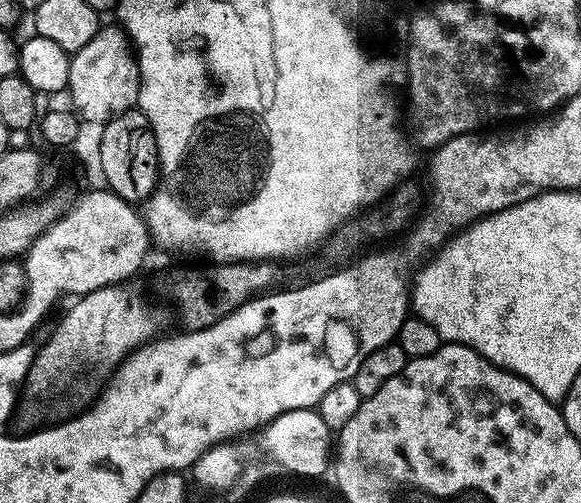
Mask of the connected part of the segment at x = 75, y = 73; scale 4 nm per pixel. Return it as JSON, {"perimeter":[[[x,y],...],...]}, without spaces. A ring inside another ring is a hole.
{"perimeter":[[[104,25],[85,48],[71,55],[66,93],[71,94],[70,105],[84,123],[102,124],[138,103],[139,60],[122,26]]]}

